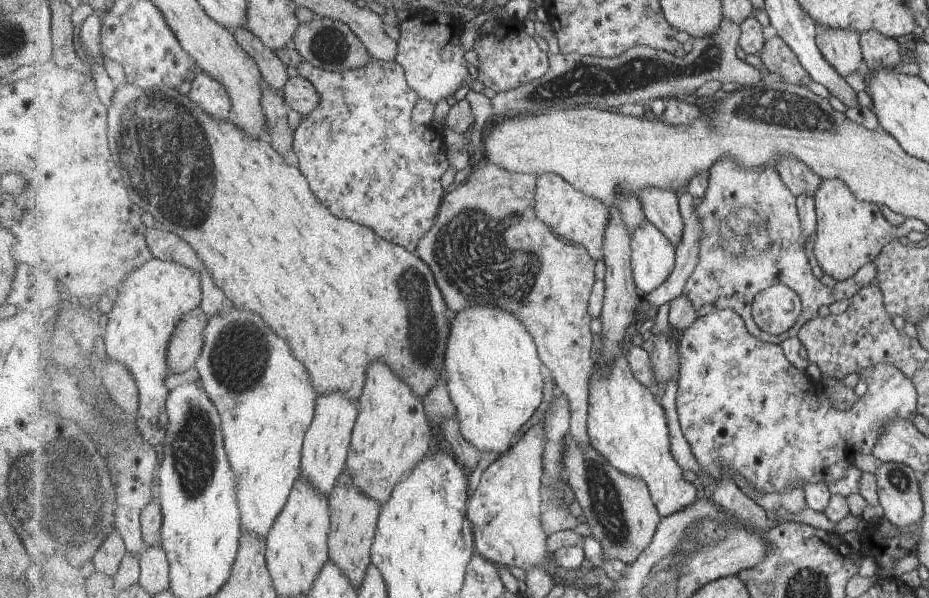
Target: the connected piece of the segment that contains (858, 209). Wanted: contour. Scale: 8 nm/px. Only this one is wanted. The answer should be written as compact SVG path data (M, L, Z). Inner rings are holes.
M825 179L814 197L818 230L813 263L833 280L850 281L867 262L875 262L885 244L899 237L899 227L885 220L879 205L857 198L843 179Z

